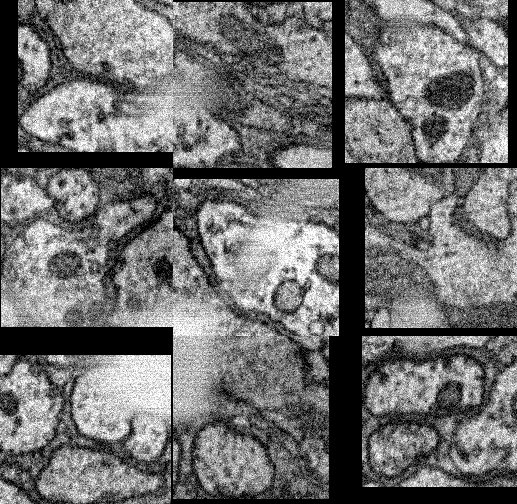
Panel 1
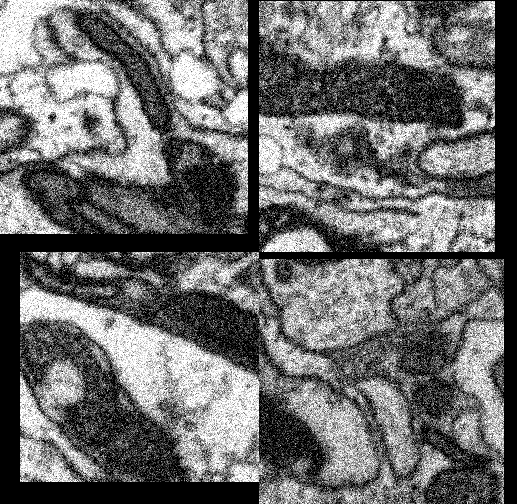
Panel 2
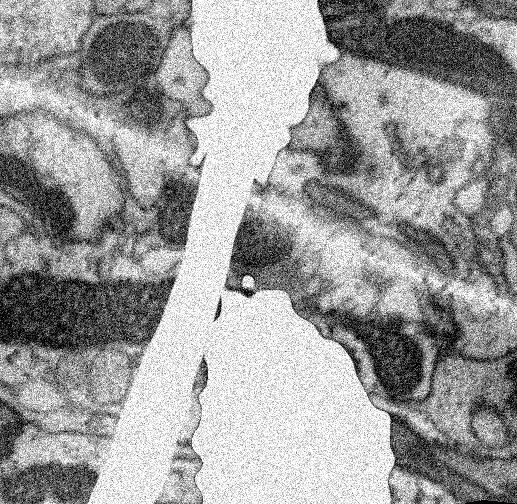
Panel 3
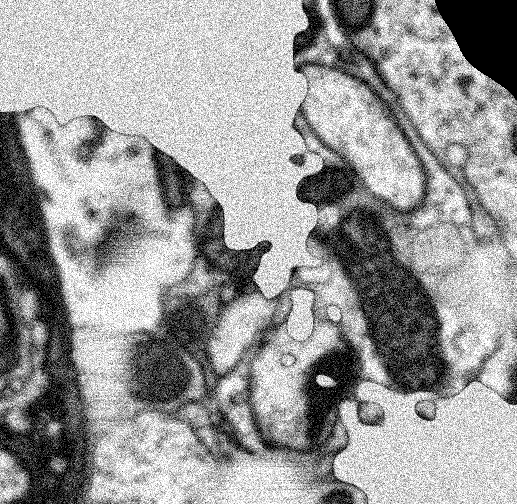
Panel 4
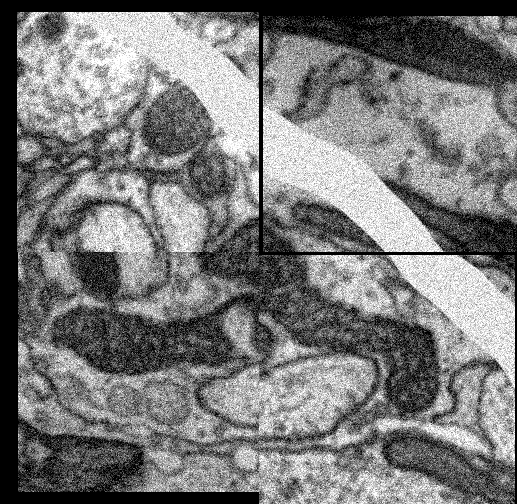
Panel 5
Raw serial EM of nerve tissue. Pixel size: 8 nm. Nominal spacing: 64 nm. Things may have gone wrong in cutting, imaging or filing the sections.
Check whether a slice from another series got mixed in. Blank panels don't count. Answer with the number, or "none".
1

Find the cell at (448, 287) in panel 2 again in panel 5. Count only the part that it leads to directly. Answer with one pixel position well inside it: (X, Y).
(217, 30)

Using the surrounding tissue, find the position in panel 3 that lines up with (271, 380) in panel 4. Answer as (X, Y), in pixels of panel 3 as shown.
(80, 165)

